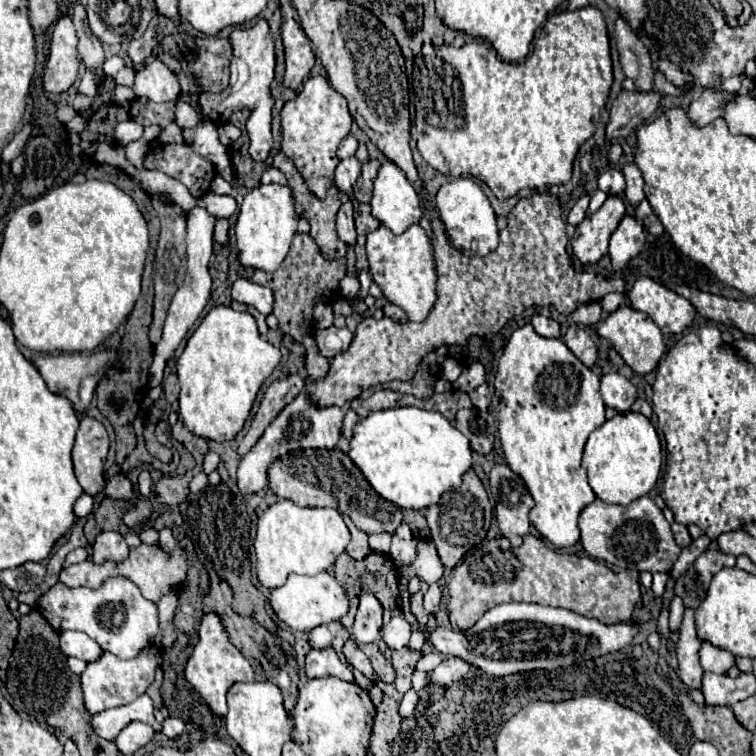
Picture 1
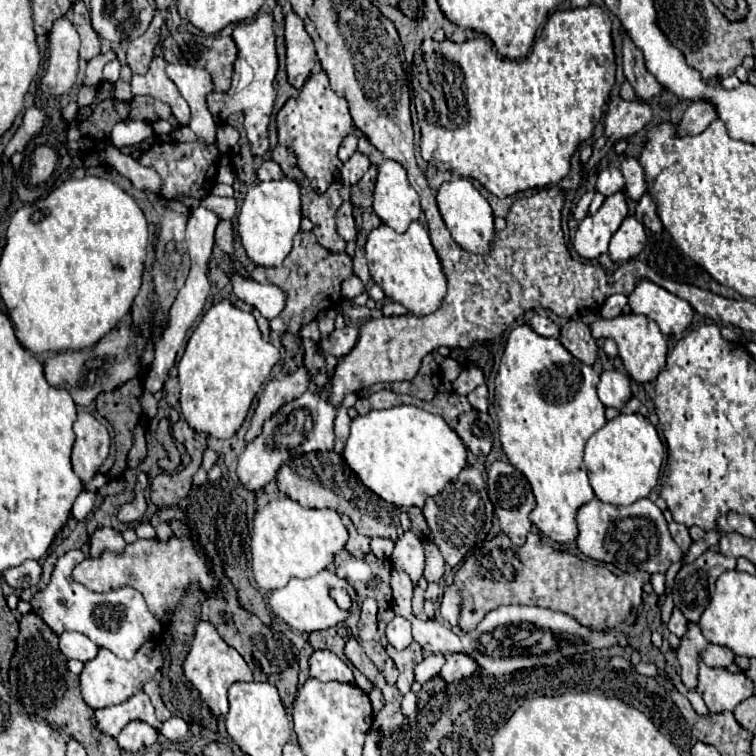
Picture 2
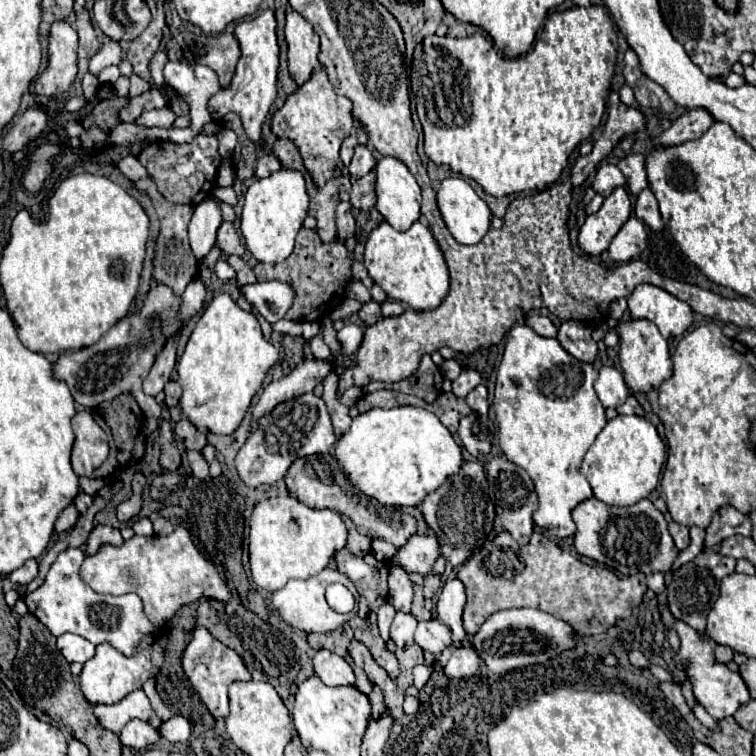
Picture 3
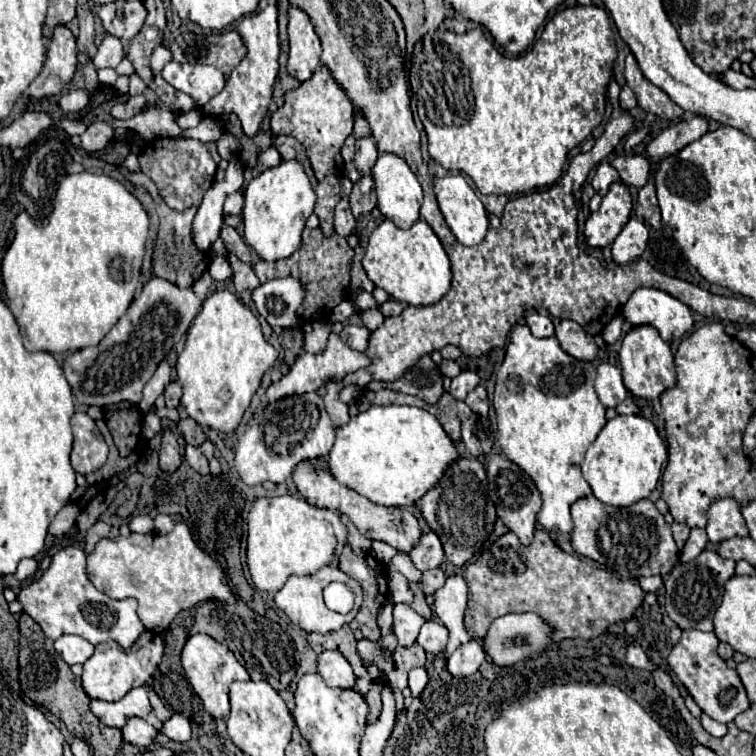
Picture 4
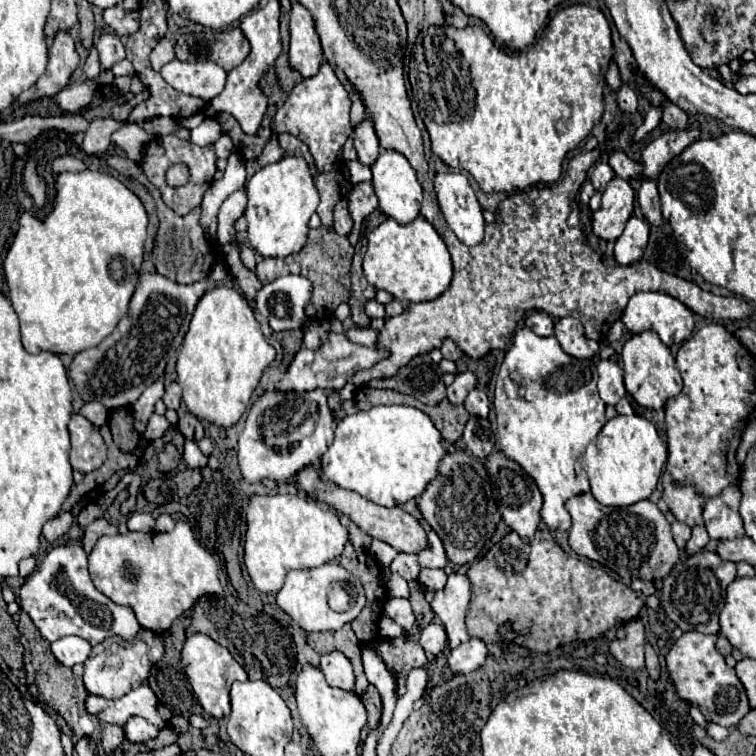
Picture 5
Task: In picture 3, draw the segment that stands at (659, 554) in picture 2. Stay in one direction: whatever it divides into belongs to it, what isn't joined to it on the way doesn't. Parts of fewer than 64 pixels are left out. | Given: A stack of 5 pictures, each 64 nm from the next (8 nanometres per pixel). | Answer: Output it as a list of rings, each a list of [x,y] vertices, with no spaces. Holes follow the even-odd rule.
[[[588,498],[578,504],[572,514],[578,526],[574,534],[574,546],[578,554],[606,564],[622,574],[668,572],[678,556],[676,544],[672,548],[672,536],[668,534],[664,516],[650,500],[640,500],[634,506],[620,508],[608,506],[596,498]]]

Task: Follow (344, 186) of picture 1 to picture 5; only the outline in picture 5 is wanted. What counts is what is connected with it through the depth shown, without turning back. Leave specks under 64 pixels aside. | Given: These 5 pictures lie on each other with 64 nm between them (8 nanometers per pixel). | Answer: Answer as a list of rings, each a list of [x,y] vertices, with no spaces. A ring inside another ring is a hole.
[[[366,118],[362,124],[358,124],[354,128],[352,138],[354,138],[356,152],[358,152],[358,160],[364,166],[372,166],[380,154],[380,144],[378,144],[378,138],[376,138],[376,132],[374,132],[370,118]]]

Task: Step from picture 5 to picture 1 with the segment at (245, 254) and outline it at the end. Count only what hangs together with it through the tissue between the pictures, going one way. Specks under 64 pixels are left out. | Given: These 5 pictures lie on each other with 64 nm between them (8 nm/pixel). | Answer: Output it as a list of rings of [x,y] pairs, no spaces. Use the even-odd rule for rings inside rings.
[[[224,218],[216,220],[216,224],[214,224],[214,240],[218,244],[222,244],[222,246],[228,244],[228,220],[224,220]]]

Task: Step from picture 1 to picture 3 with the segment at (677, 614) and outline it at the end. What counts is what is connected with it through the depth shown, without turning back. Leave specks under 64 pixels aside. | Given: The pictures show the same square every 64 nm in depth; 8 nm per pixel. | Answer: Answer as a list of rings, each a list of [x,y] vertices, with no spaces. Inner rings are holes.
[[[674,620],[674,622],[672,622],[672,628],[678,632],[680,642],[682,642],[682,648],[680,648],[680,652],[676,654],[674,662],[676,662],[676,666],[682,668],[682,670],[686,672],[686,676],[690,678],[690,682],[692,682],[692,686],[694,686],[694,696],[696,696],[696,700],[698,700],[698,702],[706,708],[706,712],[712,714],[716,720],[726,718],[726,716],[732,716],[744,702],[750,700],[750,692],[748,692],[748,686],[744,684],[742,676],[740,676],[738,672],[728,670],[726,664],[716,662],[716,658],[714,658],[714,648],[716,648],[716,644],[714,644],[708,636],[696,632],[694,628],[688,628],[688,624],[684,624],[682,620]]]

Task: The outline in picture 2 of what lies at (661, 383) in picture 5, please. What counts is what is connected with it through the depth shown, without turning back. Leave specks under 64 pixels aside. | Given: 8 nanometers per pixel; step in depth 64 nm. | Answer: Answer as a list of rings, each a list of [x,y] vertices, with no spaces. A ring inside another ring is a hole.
[[[620,314],[616,318],[600,318],[598,322],[594,322],[592,326],[592,336],[594,338],[600,338],[600,336],[606,336],[606,338],[612,338],[616,344],[618,344],[618,352],[620,352],[620,358],[630,374],[630,378],[634,378],[636,382],[650,382],[654,380],[660,370],[664,368],[666,364],[666,352],[668,352],[668,346],[666,346],[666,340],[658,328],[658,324],[654,320],[650,320],[648,316],[644,314]]]

